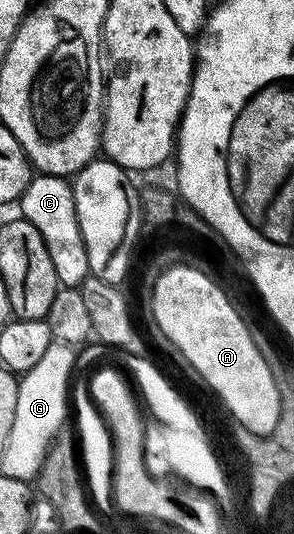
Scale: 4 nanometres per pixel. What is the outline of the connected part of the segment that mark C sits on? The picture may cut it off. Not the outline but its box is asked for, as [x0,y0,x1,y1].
[17,174,91,288]

